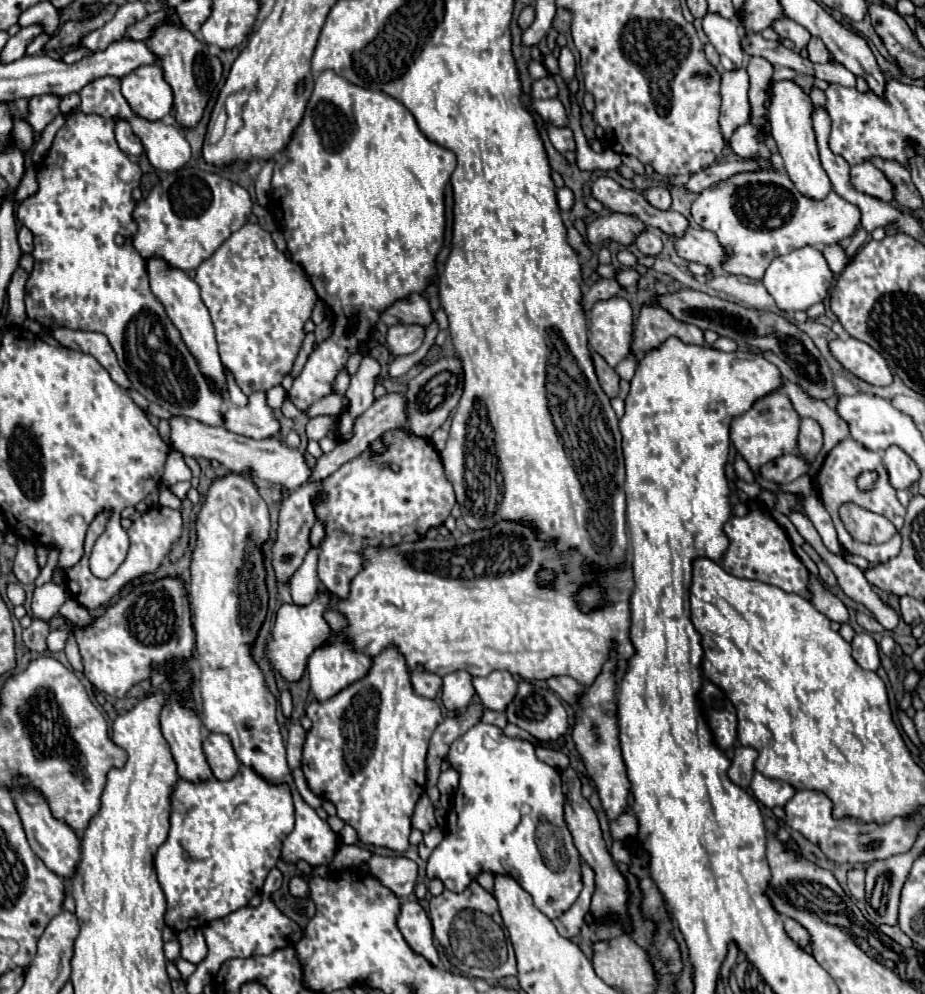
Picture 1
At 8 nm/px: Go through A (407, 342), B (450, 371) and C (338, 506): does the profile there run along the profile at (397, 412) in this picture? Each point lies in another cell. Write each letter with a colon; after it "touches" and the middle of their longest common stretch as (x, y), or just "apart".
A: apart
B: touches (406, 410)
C: touches (344, 463)

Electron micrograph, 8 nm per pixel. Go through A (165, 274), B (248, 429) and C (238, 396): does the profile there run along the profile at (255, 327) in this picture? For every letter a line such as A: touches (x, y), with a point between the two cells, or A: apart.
A: touches (212, 323)
B: touches (255, 391)
C: touches (236, 382)

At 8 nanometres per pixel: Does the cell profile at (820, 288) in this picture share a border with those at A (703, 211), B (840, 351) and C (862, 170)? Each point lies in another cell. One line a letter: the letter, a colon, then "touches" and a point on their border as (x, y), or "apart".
A: touches (785, 254)
B: apart
C: apart

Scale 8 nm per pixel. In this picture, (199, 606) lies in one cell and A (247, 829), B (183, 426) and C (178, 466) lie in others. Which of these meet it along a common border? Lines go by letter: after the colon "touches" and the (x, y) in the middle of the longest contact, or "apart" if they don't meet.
A: touches (291, 797)
B: touches (244, 471)
C: apart

